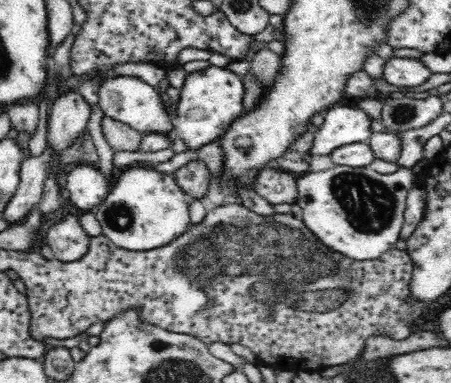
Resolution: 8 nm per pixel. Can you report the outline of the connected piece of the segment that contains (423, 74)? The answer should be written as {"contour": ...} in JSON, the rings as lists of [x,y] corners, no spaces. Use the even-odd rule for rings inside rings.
{"contour":[[[395,57],[385,66],[385,82],[395,86],[421,86],[433,75],[425,62],[411,57]]]}

